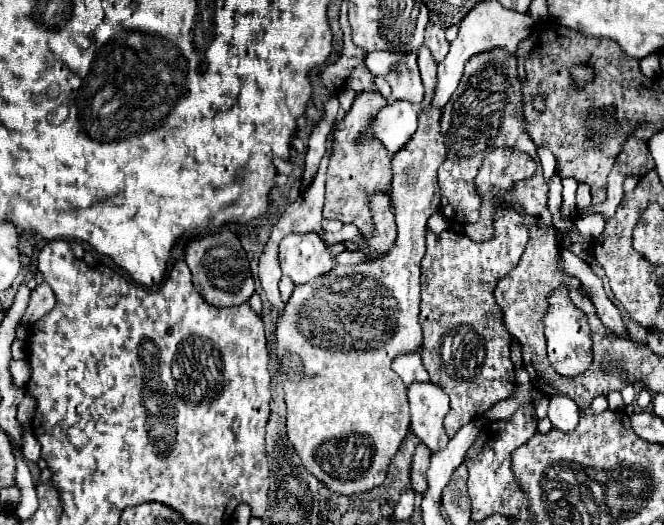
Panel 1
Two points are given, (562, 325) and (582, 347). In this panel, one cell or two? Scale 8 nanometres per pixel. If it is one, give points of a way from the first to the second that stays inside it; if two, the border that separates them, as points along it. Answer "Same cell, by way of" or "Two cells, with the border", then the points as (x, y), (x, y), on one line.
Same cell, by way of (577, 338)

